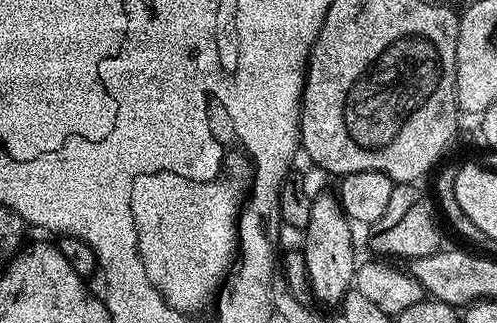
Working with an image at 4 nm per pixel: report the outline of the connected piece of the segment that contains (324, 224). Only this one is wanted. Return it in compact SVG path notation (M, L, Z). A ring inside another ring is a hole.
M315 194L313 200L312 217L304 228L306 274L309 276L313 298L318 298L322 303L338 305L345 299L346 292L355 286L360 266L360 258L358 259L357 253L354 252L355 228L342 208L337 194Z

